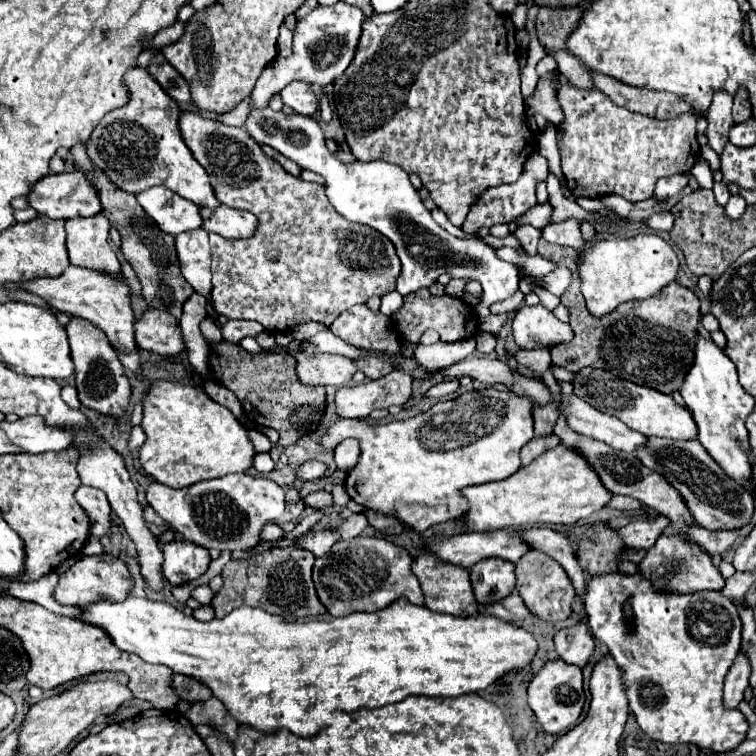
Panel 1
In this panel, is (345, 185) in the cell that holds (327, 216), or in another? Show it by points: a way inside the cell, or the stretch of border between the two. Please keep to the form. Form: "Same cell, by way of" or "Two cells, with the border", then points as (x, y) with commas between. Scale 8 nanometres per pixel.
Two cells, with the border (324, 186), (326, 196), (338, 214), (341, 214), (350, 222), (365, 224), (383, 234), (394, 244), (397, 255)

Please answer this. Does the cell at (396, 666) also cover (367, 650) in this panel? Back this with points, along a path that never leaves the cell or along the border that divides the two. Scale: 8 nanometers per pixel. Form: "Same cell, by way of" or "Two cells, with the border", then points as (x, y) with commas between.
Same cell, by way of (381, 664)

